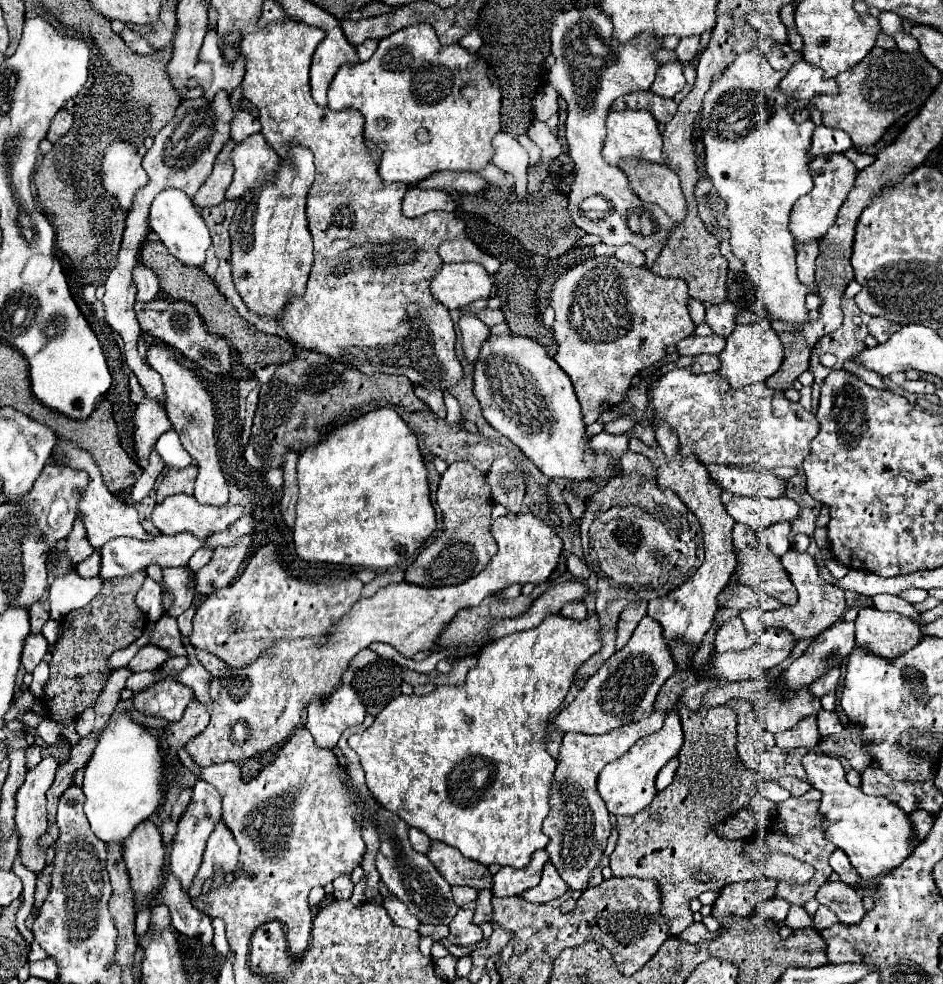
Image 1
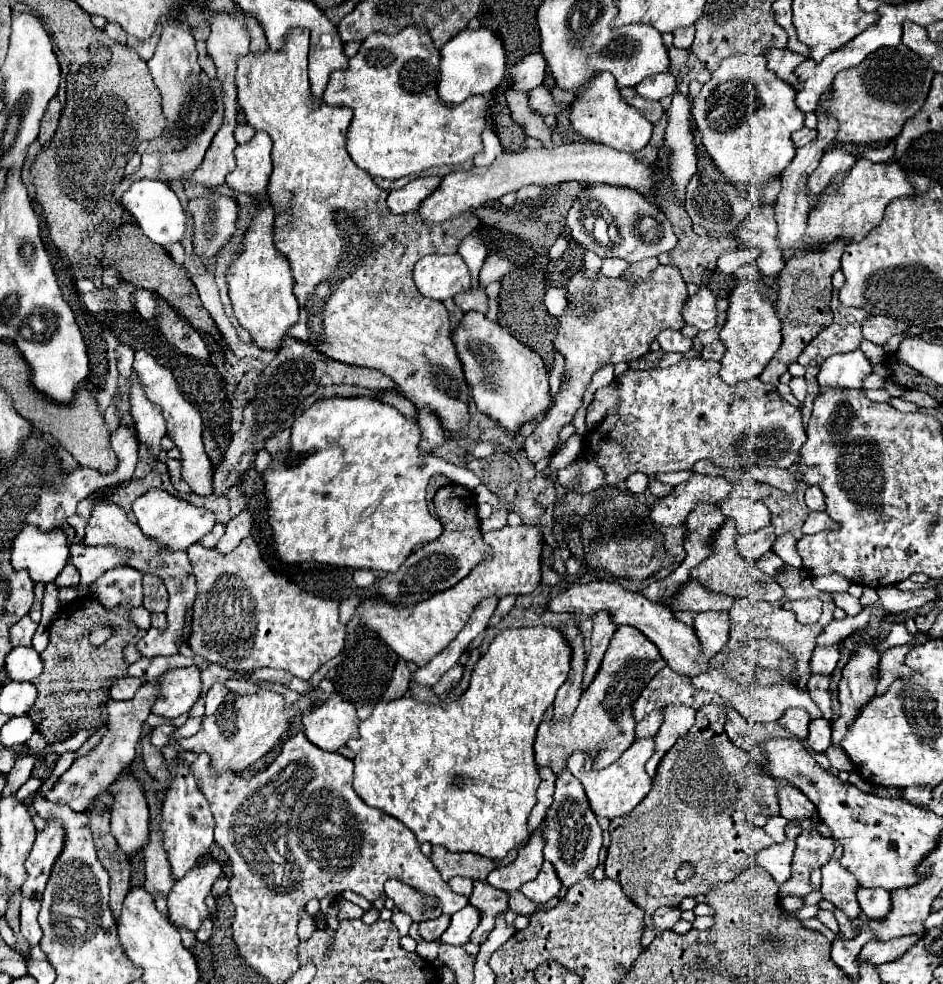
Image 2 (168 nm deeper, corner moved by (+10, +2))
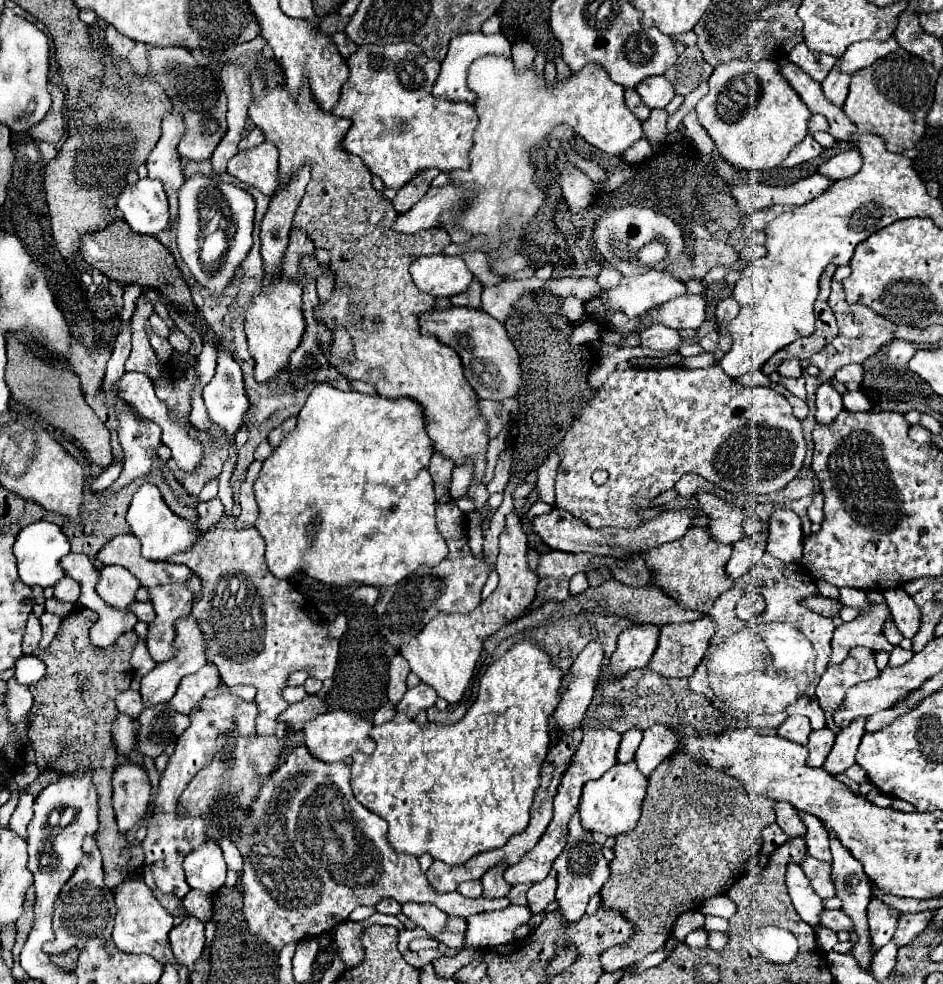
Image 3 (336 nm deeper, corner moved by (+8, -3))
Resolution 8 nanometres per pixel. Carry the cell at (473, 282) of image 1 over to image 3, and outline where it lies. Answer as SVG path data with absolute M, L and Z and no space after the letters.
M446 254L422 256L414 260L410 266L410 274L418 290L436 298L452 298L460 292L466 292L474 278L460 256Z

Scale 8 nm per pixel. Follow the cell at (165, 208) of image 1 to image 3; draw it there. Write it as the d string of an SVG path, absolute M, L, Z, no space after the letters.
M140 178L136 184L128 184L118 198L118 210L134 232L146 236L158 236L170 222L166 192L152 178Z

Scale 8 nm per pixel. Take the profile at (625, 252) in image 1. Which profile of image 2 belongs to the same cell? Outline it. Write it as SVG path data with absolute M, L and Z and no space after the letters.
M604 259L600 273L604 277L622 277L622 271L628 269L630 263L626 263L624 259Z

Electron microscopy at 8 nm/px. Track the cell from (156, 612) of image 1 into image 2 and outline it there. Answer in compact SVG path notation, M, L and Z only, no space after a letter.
M120 565L110 571L106 571L96 583L90 587L92 595L98 597L98 601L104 607L116 607L116 601L126 603L128 607L140 607L142 605L142 573Z

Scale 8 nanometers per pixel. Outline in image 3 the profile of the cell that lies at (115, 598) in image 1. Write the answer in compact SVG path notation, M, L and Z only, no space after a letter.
M80 608L74 614L66 616L50 642L50 646L42 652L42 660L46 664L46 674L36 686L30 686L34 696L32 716L28 736L32 740L32 748L38 756L50 760L58 756L58 770L80 774L84 770L94 770L94 784L98 790L98 820L100 828L96 832L96 842L104 858L104 876L106 886L116 890L128 876L130 848L126 838L116 828L116 818L112 810L112 772L116 766L114 742L112 742L112 720L116 716L116 696L130 688L132 682L132 666L130 656L138 642L138 634L120 636L110 648L96 648L90 644L88 628L96 622L96 614Z

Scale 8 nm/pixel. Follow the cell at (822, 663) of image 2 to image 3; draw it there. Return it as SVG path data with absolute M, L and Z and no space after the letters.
M872 604L872 612L858 616L852 622L846 622L842 626L838 626L834 630L832 637L832 652L830 652L830 662L828 666L834 664L842 664L842 660L846 660L846 656L850 654L850 648L870 648L870 650L886 650L890 652L892 646L888 644L888 640L880 640L884 634L882 624L886 620L886 616L890 614L886 604Z

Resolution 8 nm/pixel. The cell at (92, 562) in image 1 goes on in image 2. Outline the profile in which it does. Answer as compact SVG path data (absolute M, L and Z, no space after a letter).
M68 563L68 565L64 567L64 571L56 577L54 583L56 583L58 587L76 587L78 581L80 581L80 575L78 575L76 567L72 567L72 563Z

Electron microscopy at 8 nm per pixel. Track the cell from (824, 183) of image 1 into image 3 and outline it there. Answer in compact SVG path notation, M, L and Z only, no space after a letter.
M848 150L848 152L840 152L834 158L826 160L820 168L818 174L830 178L830 180L842 180L848 176L854 176L862 166L862 156L858 150Z

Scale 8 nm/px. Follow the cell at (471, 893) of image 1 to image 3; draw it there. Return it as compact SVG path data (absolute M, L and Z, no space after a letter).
M470 880L470 882L462 882L456 890L466 898L480 898L482 884L480 884L480 880Z

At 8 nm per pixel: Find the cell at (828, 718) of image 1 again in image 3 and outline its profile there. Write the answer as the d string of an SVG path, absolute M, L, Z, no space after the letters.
M822 728L822 730L812 730L810 732L810 740L808 740L808 764L810 766L822 766L826 756L830 754L830 748L834 744L834 732L830 728Z

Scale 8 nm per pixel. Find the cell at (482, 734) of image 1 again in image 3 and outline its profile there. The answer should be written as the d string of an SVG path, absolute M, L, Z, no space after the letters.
M520 640L516 642L500 660L496 660L494 664L490 664L484 672L484 676L480 678L480 688L478 688L478 698L476 702L470 706L470 710L454 724L434 724L428 722L426 726L420 726L416 720L410 720L406 714L396 712L396 716L380 726L374 726L370 732L370 738L376 742L376 750L374 754L366 755L362 752L354 752L352 754L351 768L351 788L354 790L354 796L360 800L362 806L366 806L368 810L372 810L374 814L378 814L380 818L384 818L388 822L388 840L390 844L404 854L412 854L412 856L422 856L424 852L432 854L438 860L444 860L446 864L464 864L466 860L470 860L474 854L478 852L488 852L494 848L502 848L514 834L520 834L526 830L528 824L528 812L532 806L532 798L534 792L538 788L538 780L540 780L540 766L542 760L548 752L550 746L550 732L548 732L548 720L554 714L554 708L558 706L558 700L562 696L562 688L564 688L564 674L562 670L554 664L552 656L548 652L544 652L538 642L534 640Z

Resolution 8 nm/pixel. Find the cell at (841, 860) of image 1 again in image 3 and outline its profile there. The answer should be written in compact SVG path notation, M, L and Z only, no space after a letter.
M878 896L870 898L868 904L868 924L870 924L870 936L874 950L880 950L884 944L888 944L898 928L900 910L888 906Z

